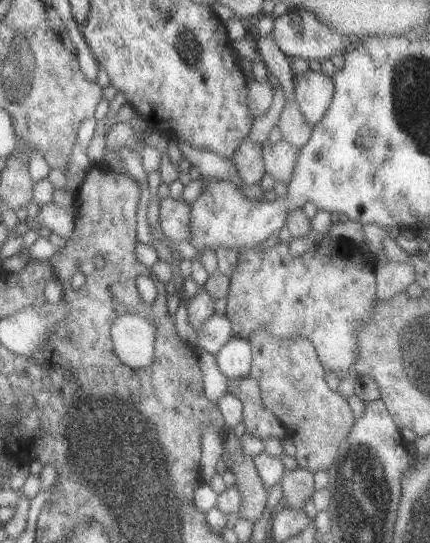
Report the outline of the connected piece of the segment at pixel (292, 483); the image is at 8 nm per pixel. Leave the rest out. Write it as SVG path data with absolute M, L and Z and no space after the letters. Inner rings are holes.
M303 468L284 470L278 482L287 509L301 510L314 491L312 473Z

